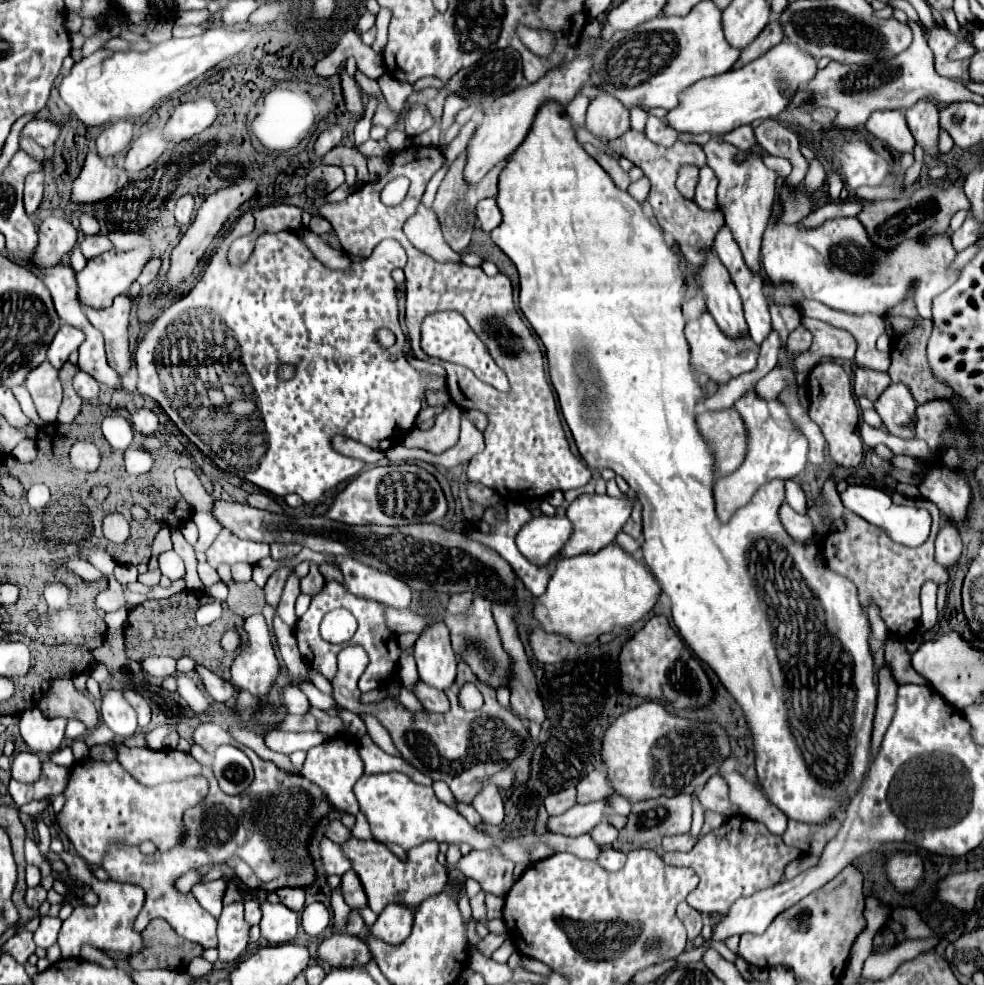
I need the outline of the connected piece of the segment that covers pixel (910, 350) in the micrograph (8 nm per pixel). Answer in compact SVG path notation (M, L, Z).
M922 319L920 325L916 329L912 329L910 333L904 335L896 335L892 337L892 365L888 369L890 377L894 383L906 383L916 399L916 403L926 403L930 399L950 399L952 397L952 389L946 387L944 381L936 379L936 375L932 375L932 367L928 367L928 355L926 355L926 345L932 333L932 321L930 319Z

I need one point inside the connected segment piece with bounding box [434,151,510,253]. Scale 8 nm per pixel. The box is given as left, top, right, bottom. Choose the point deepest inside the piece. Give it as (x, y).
(455, 205)

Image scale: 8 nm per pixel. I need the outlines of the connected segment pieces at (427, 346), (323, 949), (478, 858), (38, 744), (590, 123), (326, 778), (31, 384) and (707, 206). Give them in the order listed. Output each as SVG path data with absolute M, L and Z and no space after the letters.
M436 311L432 315L426 315L421 326L421 347L427 355L438 357L442 361L460 363L464 367L470 367L480 381L490 383L498 391L508 391L510 389L504 371L500 371L496 367L494 359L488 355L488 349L484 349L484 343L468 327L466 319L458 311Z
M332 935L318 947L318 955L332 967L366 965L372 959L370 953L370 947L354 935Z
M492 847L492 849L488 849L488 851L470 851L468 855L460 857L460 861L458 861L456 865L452 865L452 867L448 867L448 869L450 869L450 871L456 869L456 871L464 873L464 877L476 879L486 893L496 893L496 895L506 893L506 891L512 887L512 883L514 883L514 881L512 881L514 863L508 861L498 847Z
M28 709L20 717L20 735L32 753L56 753L62 747L66 719L44 719L38 709Z
M600 93L590 101L586 113L586 129L600 139L616 139L628 131L628 109L608 93Z
M344 733L328 739L324 745L318 745L307 752L306 760L302 765L302 777L308 779L310 783L318 785L326 799L338 809L338 811L348 811L352 815L358 813L358 801L354 797L354 783L362 777L364 773L364 763L358 751L358 741L354 735Z
M44 361L26 377L26 389L30 391L36 411L44 421L56 421L58 407L62 403L63 388L58 381L58 371Z
M705 165L699 172L699 181L694 197L696 204L708 211L717 209L717 187L717 177L712 169Z

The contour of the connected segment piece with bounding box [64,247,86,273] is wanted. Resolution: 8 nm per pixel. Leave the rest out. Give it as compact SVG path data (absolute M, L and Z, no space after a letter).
M74 247L74 251L72 251L72 253L68 253L64 259L72 265L72 269L74 269L76 273L86 265L86 259L84 259L84 255L80 253L80 249L78 249L78 247Z

